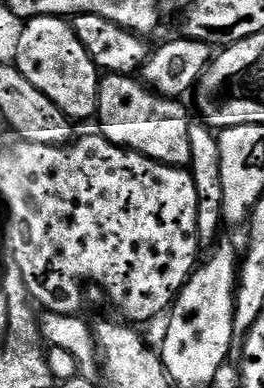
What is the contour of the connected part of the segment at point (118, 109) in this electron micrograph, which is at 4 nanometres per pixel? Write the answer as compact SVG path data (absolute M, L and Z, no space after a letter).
M104 73L99 79L99 112L97 115L98 133L110 140L114 146L123 146L127 150L137 152L146 158L152 158L166 166L190 167L189 156L189 124L192 119L182 106L182 101L163 97L157 94L138 77L129 74Z

